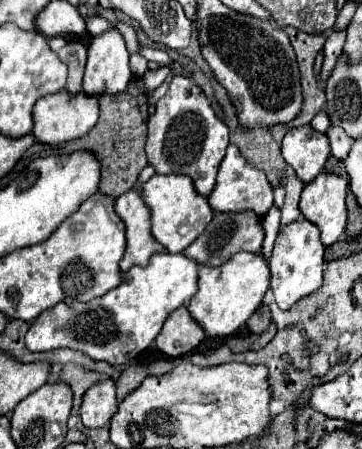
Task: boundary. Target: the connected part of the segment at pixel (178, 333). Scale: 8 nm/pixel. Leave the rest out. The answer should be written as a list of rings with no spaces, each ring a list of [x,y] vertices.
[[[178,307],[156,337],[156,347],[170,357],[184,357],[192,353],[204,337],[204,329],[192,319],[190,311],[186,307]]]

